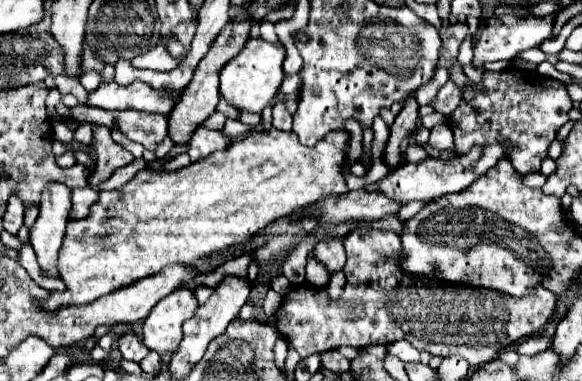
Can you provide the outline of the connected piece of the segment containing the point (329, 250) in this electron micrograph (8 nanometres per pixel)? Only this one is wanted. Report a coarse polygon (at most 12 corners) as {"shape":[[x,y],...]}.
{"shape":[[339,238],[317,242],[317,258],[329,274],[345,266],[345,248]]}

